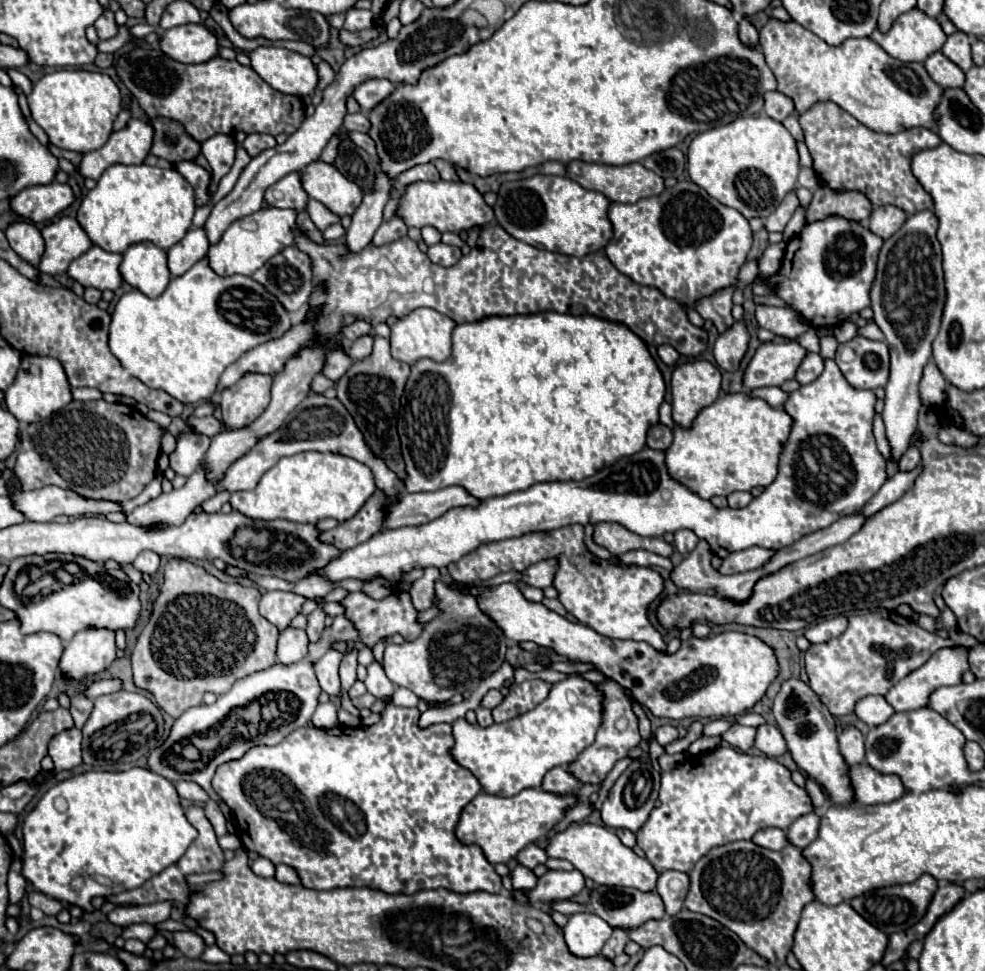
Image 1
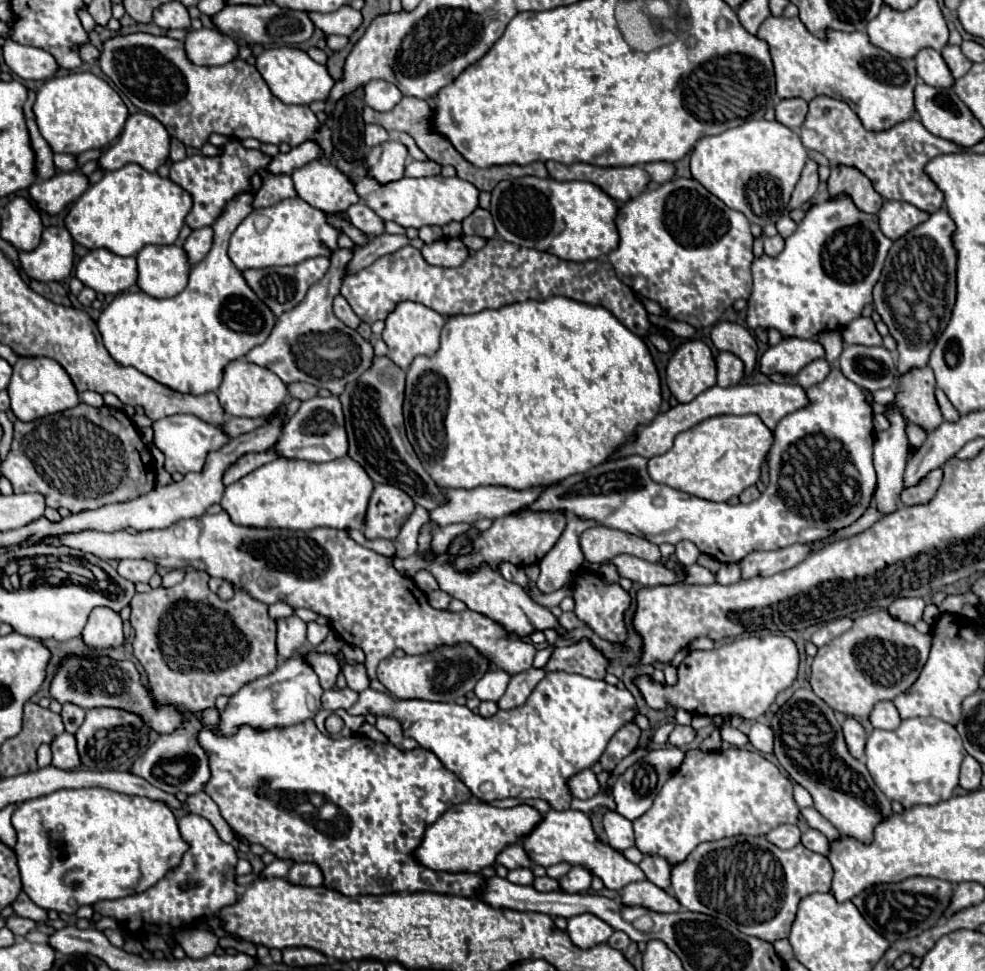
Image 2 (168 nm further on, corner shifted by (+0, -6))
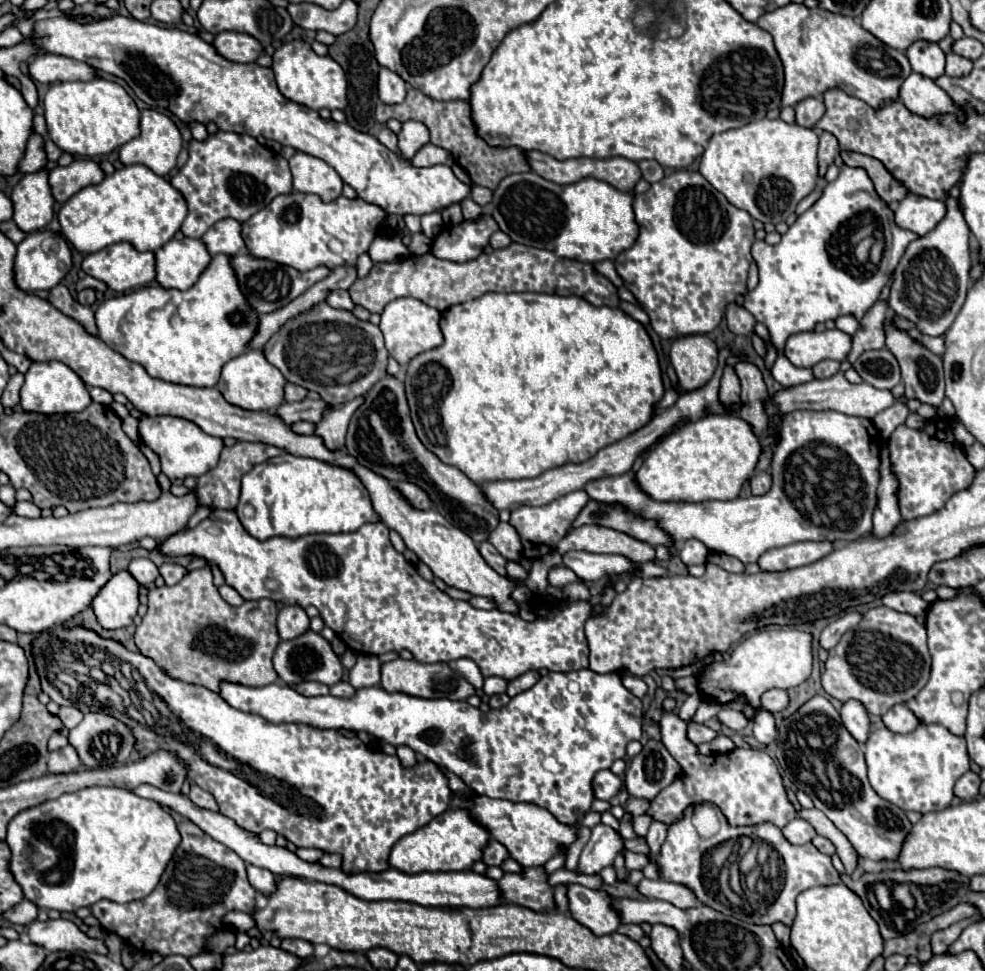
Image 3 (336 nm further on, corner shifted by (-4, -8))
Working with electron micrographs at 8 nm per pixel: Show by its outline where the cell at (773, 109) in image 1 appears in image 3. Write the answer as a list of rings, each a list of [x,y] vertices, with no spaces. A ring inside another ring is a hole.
[[[809,97],[805,101],[801,101],[797,107],[795,107],[795,113],[797,113],[797,125],[801,127],[815,127],[817,121],[823,117],[825,113],[825,105],[821,99],[815,99],[815,97]]]

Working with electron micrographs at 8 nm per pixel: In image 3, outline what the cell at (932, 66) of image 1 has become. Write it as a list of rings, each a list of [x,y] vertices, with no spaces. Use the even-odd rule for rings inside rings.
[[[919,39],[905,49],[905,55],[915,73],[921,73],[929,79],[937,79],[941,73],[945,73],[945,53],[933,41]]]

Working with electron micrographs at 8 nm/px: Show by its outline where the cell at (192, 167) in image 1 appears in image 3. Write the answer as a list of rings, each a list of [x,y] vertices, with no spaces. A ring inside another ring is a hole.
[[[217,131],[207,135],[205,141],[191,139],[187,143],[187,151],[189,159],[185,167],[171,179],[171,185],[187,201],[189,211],[181,225],[181,231],[187,237],[201,239],[211,225],[225,217],[233,217],[243,223],[269,205],[273,197],[293,191],[289,163],[251,135]]]

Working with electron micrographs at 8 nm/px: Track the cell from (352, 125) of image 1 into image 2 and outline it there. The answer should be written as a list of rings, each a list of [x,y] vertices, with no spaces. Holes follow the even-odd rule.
[[[367,125],[365,127],[367,147],[375,147],[377,143],[385,143],[385,141],[389,141],[389,133],[383,127],[377,127],[377,125]]]

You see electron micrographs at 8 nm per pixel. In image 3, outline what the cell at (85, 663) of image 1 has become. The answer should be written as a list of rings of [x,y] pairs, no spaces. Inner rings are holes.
[[[127,569],[113,573],[95,595],[93,609],[105,629],[131,625],[139,609],[139,583]]]

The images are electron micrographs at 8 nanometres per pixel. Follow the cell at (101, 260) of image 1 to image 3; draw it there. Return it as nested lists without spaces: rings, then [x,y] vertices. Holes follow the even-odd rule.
[[[121,241],[83,259],[83,271],[107,283],[117,293],[149,285],[155,279],[155,253],[137,251]]]

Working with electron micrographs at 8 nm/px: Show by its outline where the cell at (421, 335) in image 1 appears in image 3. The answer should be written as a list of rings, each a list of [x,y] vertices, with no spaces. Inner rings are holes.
[[[401,297],[401,299],[395,299],[391,301],[383,313],[381,313],[381,331],[383,331],[383,337],[385,337],[385,347],[389,351],[389,355],[399,363],[399,365],[407,365],[415,355],[423,353],[423,351],[429,351],[437,345],[443,343],[443,333],[439,329],[439,319],[441,319],[441,313],[429,305],[425,305],[423,301],[419,299],[413,299],[413,297]]]

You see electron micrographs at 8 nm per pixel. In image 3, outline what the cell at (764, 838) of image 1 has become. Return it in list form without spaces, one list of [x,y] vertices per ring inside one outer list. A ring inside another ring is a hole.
[[[795,817],[793,821],[789,821],[789,825],[783,827],[783,833],[785,833],[787,841],[793,845],[809,843],[817,835],[815,829],[807,821],[801,821],[801,817]]]

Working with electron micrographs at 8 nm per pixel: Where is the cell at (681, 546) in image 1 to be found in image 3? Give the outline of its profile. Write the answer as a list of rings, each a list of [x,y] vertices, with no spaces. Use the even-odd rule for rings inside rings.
[[[687,539],[683,543],[683,549],[681,549],[679,557],[685,565],[703,565],[703,563],[707,563],[709,549],[699,539]]]

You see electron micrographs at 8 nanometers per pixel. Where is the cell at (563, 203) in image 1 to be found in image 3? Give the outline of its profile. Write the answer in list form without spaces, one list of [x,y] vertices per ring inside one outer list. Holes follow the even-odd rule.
[[[533,171],[507,175],[493,191],[493,199],[483,211],[493,215],[499,229],[515,243],[549,249],[559,257],[585,263],[615,259],[639,237],[639,225],[633,213],[633,193],[619,191],[605,181],[591,177],[571,185],[557,185]]]

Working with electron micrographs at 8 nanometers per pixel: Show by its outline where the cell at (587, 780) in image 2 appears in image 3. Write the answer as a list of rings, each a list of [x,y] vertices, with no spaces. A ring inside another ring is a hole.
[[[609,769],[597,773],[597,777],[593,779],[593,791],[595,791],[597,799],[609,801],[611,797],[615,797],[621,791],[621,787],[623,787],[621,779],[615,773],[611,773]]]

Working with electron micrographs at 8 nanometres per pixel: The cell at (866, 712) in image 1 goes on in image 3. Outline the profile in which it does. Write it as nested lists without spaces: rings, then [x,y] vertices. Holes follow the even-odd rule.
[[[893,705],[893,709],[883,715],[883,723],[893,733],[911,733],[919,725],[919,719],[907,705]]]

